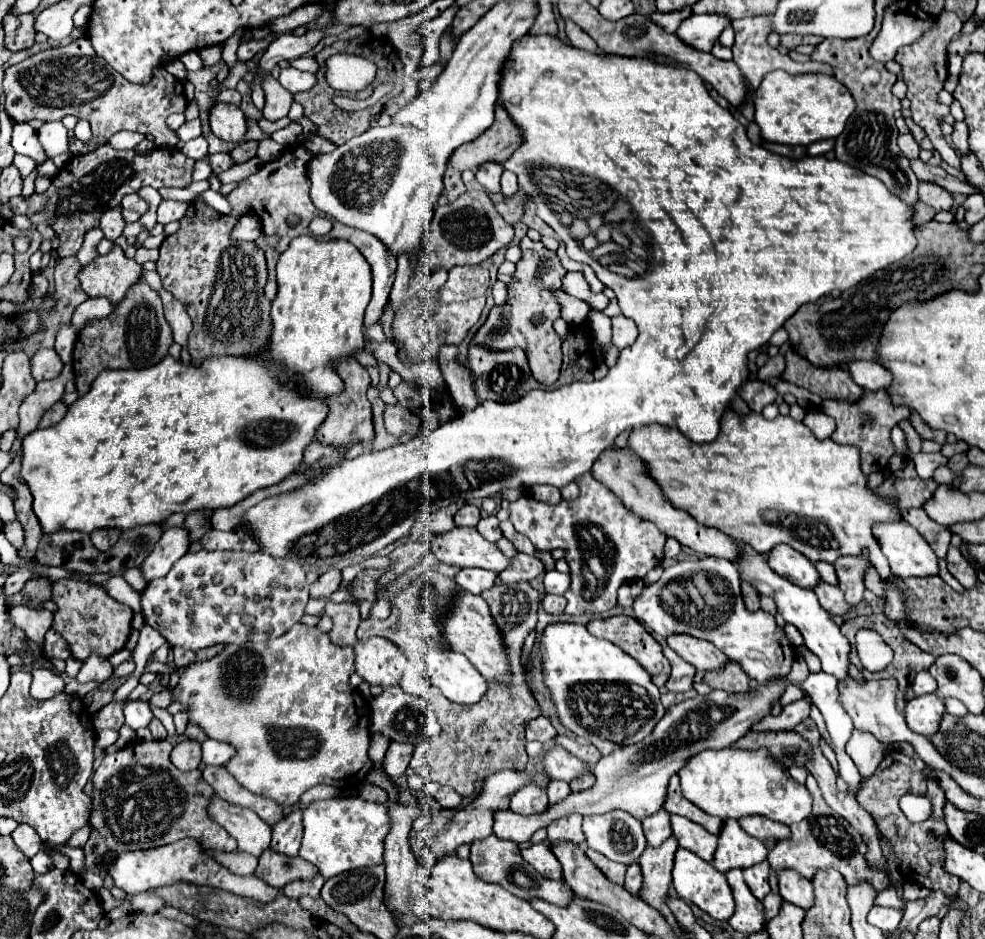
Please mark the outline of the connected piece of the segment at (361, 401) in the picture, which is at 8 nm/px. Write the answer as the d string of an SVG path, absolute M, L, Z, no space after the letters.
M354 357L334 359L332 367L342 377L344 391L340 395L332 395L326 399L328 415L326 415L324 423L318 427L318 439L320 439L320 443L328 443L332 447L350 447L356 441L370 443L374 437L372 409L370 409L370 401L366 399L366 389L370 387L370 375Z

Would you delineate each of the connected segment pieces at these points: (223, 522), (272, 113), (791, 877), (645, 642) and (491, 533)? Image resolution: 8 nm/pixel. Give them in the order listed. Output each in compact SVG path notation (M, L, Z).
M270 487L268 489L262 489L262 491L254 491L252 495L248 495L246 499L242 499L240 503L236 503L234 507L230 509L218 509L212 513L212 527L214 529L220 529L220 531L230 531L230 529L236 529L240 525L240 519L242 515L258 505L262 499L270 497Z
M268 77L268 81L264 83L264 91L266 91L266 105L262 111L264 117L270 121L286 117L292 101L294 101L294 95L290 91L286 91L274 77Z
M788 869L778 873L780 879L780 895L784 901L808 911L814 903L814 887L808 879L804 879L800 873Z
M616 615L608 619L594 619L586 627L592 635L618 645L622 651L632 655L650 675L670 673L670 663L662 655L662 647L634 617Z
M496 515L484 517L484 519L478 523L476 529L480 531L480 535L482 535L484 539L488 539L488 541L492 541L492 543L496 543L496 541L502 537L502 531L500 531L500 527L498 527Z

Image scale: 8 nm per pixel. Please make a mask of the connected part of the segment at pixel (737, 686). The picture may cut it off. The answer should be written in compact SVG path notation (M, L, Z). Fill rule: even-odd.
M730 661L728 667L724 667L722 671L716 671L716 673L704 673L704 671L698 671L694 681L704 681L708 683L712 689L724 689L724 691L730 691L730 693L744 693L748 695L752 689L750 689L750 679L748 675L740 669L738 663Z

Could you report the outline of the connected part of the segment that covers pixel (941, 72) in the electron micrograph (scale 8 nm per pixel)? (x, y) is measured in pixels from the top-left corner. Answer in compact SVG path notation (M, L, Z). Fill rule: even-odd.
M944 7L942 9L930 9L930 13L936 13L936 27L932 27L930 31L926 31L926 35L922 35L916 43L906 45L906 47L900 47L900 51L896 53L896 61L902 65L902 75L904 75L902 79L908 85L908 95L906 97L912 101L910 111L912 111L914 123L920 125L928 133L930 141L934 143L934 149L942 155L942 159L950 167L960 169L960 153L952 145L946 143L946 139L944 139L944 135L940 131L938 117L948 115L950 109L938 101L938 93L942 91L944 81L948 79L948 63L946 63L948 53L946 53L946 45L950 43L950 39L956 33L960 33L962 21L960 21L960 17L954 11L946 11Z

